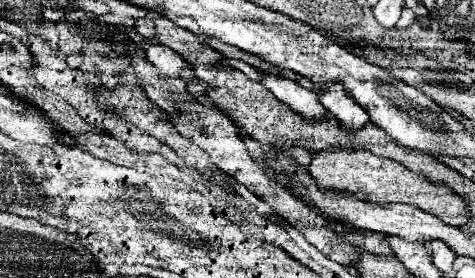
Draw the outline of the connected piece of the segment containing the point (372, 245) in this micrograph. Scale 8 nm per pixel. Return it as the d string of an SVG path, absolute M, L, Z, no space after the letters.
M366 232L366 234L370 234L366 238L366 248L372 254L394 254L394 252L390 252L390 248L388 248L390 244L386 244L386 240L384 240L382 234L372 234L372 232Z

